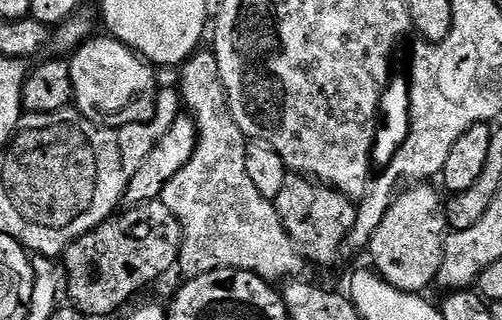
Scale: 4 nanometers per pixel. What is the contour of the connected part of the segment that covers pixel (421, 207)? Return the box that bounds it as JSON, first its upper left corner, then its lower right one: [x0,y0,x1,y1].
[367,184,447,294]

